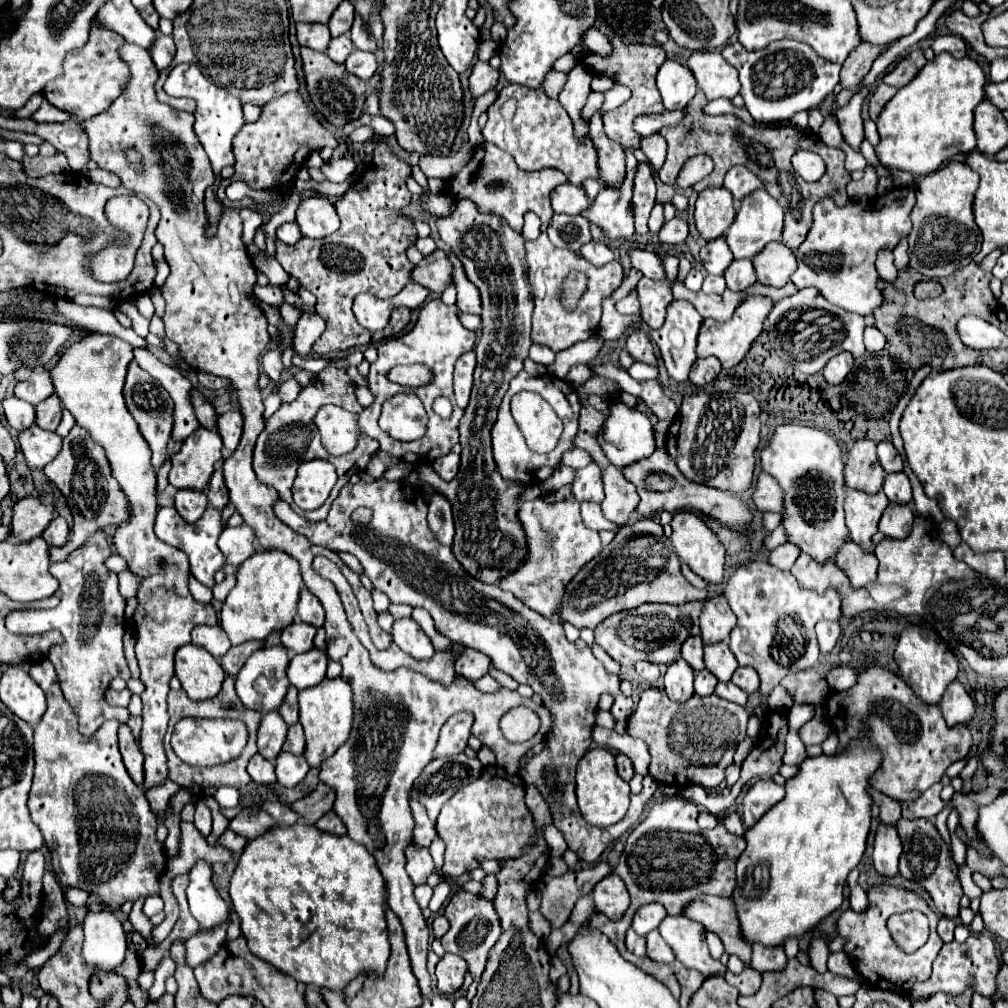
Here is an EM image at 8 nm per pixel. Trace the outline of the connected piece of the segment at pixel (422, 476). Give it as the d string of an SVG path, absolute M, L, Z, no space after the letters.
M459 199L457 209L447 219L437 221L437 229L441 239L451 247L451 251L461 259L465 265L469 281L473 281L483 299L483 335L479 337L479 343L475 347L477 353L477 371L471 391L471 401L465 409L465 415L459 421L459 443L463 447L461 451L461 465L459 473L453 481L443 481L431 465L417 465L417 481L419 485L429 485L441 495L449 499L453 505L453 519L455 519L455 541L453 541L453 555L455 559L477 579L483 583L497 583L501 575L507 575L513 571L513 567L519 567L521 559L525 557L525 535L521 531L521 523L517 523L517 507L519 507L519 493L525 489L519 483L509 483L501 479L497 465L493 461L493 447L491 447L491 427L497 419L497 409L503 399L503 395L509 389L509 381L523 369L523 361L531 347L531 313L533 313L533 297L531 297L531 285L527 279L527 265L525 252L525 239L513 231L505 219L481 213L479 207L471 199Z

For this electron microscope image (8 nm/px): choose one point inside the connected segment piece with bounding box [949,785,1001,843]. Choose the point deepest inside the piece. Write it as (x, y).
(967, 805)

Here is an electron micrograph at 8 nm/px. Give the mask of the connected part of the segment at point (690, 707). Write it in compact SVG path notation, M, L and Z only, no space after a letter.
M661 689L643 691L637 709L627 721L627 733L643 739L653 757L649 775L663 785L717 787L725 779L725 769L733 763L733 753L747 737L749 711L717 695L693 695L687 703L673 703Z

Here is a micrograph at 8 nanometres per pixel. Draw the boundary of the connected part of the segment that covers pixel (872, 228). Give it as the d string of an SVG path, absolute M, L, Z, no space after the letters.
M895 187L885 195L877 195L869 201L849 199L845 207L835 205L831 197L823 197L813 207L813 227L807 239L797 249L797 271L791 281L803 287L817 287L825 299L833 305L871 315L883 305L883 291L877 287L881 281L875 271L875 259L879 251L893 251L897 243L909 235L911 219L909 213L915 205L915 189Z

